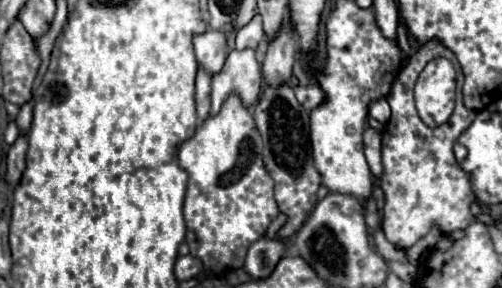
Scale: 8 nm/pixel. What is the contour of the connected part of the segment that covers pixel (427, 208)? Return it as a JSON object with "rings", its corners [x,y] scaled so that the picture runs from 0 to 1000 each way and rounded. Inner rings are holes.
{"rings":[[[859,142],[815,205],[815,226],[791,260],[779,323],[771,337],[779,365],[779,413],[763,448],[763,608],[759,608],[759,656],[767,663],[767,740],[763,740],[763,802],[767,823],[795,865],[815,865],[827,851],[843,816],[855,809],[859,781],[871,774],[882,809],[926,795],[946,767],[934,719],[946,698],[946,677],[934,642],[934,608],[910,580],[902,503],[910,476],[930,448],[942,413],[946,385],[930,378],[918,351],[918,295],[922,253],[906,205],[906,191],[886,170],[878,149]],[[886,198],[902,219],[910,247],[910,358],[898,413],[871,448],[855,448],[827,385],[823,351],[823,302],[843,247],[843,233],[867,205]]]}

